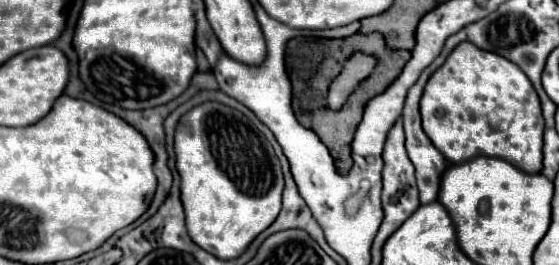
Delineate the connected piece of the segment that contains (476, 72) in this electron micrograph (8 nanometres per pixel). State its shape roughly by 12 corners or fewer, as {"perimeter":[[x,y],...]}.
{"perimeter":[[459,43],[423,131],[451,163],[543,167],[543,115],[511,61]]}

